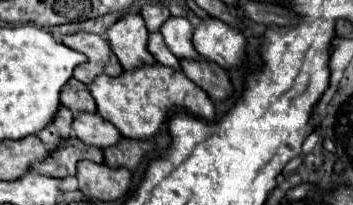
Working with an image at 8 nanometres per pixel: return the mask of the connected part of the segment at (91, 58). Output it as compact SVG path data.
M76 32L62 38L62 44L86 54L86 64L78 64L74 68L74 78L90 84L98 74L118 76L122 72L122 66L118 58L114 56L108 40L100 34L88 34L88 32Z

